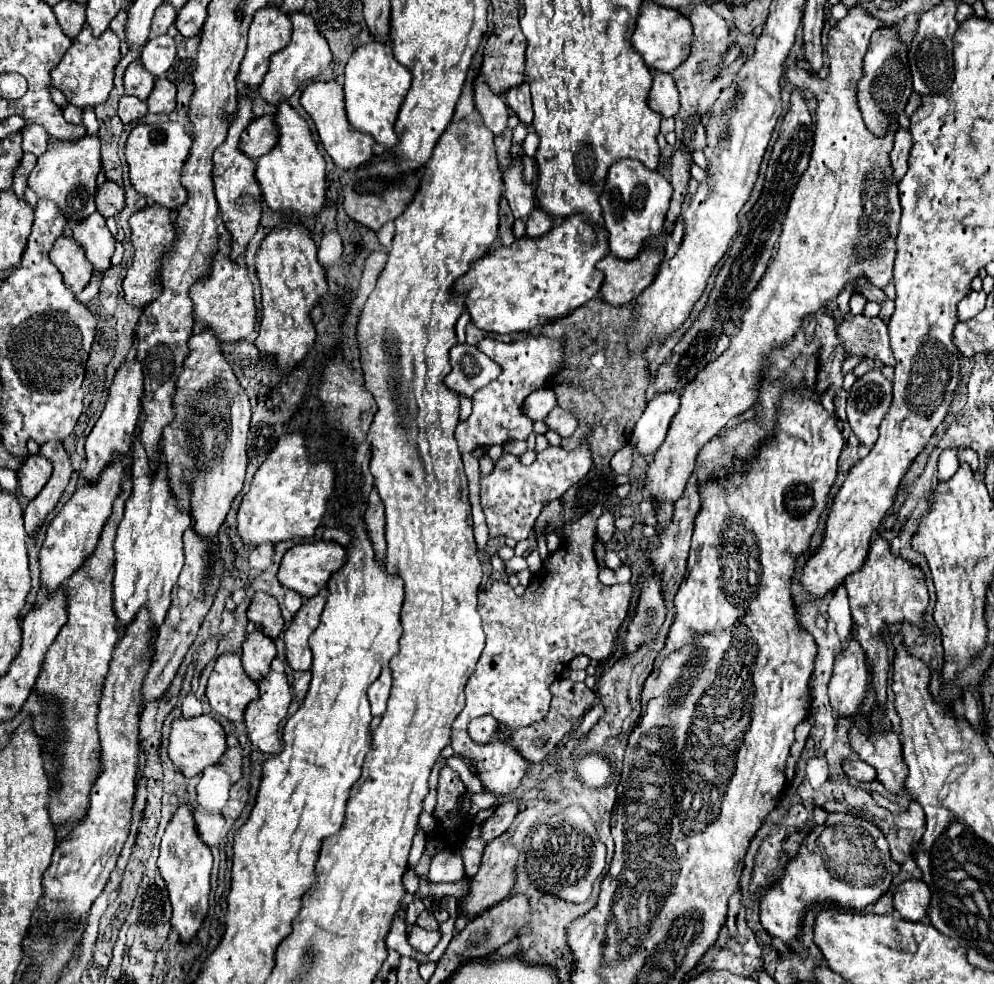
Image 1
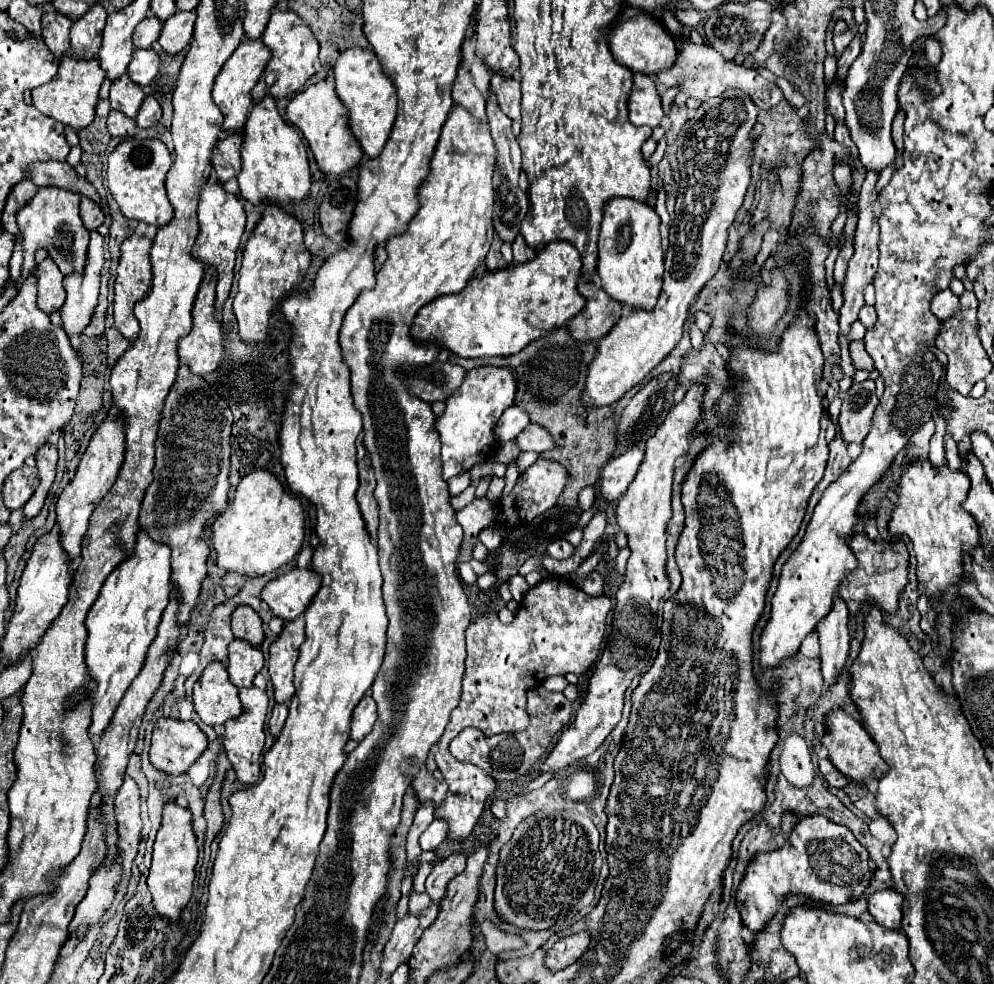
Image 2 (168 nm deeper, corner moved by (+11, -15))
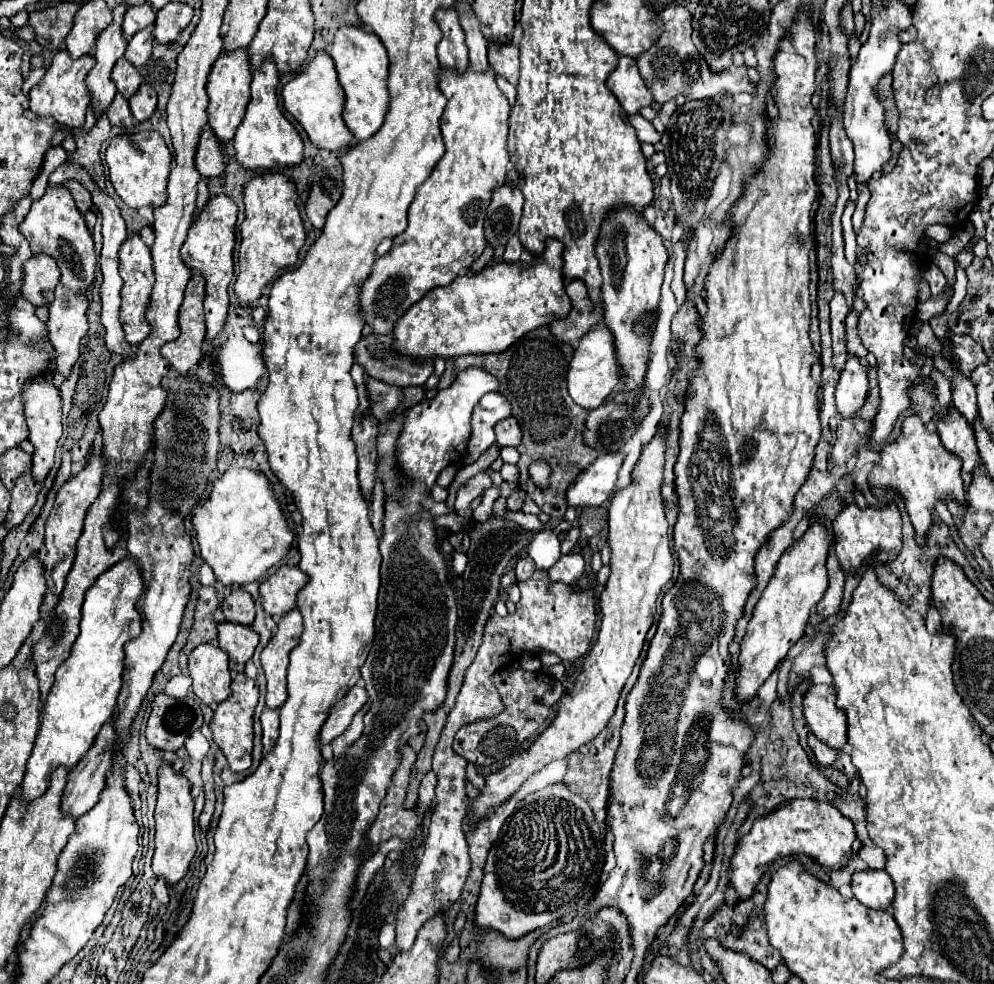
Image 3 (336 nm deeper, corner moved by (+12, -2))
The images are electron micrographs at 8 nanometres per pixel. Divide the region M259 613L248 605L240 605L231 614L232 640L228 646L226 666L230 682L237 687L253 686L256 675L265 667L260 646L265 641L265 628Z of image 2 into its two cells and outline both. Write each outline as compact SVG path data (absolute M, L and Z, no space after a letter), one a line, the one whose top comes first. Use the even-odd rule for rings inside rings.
M240 605L231 614L232 638L248 641L253 647L260 648L265 641L265 628L259 613L248 605Z
M232 638L228 646L229 657L226 666L230 682L237 687L253 686L256 675L265 667L265 658L260 648L253 647L248 641Z

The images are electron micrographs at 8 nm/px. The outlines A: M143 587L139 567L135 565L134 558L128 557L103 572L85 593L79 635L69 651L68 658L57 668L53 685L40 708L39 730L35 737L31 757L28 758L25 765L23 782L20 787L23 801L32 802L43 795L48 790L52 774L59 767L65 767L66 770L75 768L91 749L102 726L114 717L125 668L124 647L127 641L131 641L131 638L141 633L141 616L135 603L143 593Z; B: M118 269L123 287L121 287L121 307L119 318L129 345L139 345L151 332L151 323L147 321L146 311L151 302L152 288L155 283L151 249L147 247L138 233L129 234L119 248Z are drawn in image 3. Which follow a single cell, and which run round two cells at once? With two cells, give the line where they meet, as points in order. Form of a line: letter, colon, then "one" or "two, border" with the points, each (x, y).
A: one
B: one

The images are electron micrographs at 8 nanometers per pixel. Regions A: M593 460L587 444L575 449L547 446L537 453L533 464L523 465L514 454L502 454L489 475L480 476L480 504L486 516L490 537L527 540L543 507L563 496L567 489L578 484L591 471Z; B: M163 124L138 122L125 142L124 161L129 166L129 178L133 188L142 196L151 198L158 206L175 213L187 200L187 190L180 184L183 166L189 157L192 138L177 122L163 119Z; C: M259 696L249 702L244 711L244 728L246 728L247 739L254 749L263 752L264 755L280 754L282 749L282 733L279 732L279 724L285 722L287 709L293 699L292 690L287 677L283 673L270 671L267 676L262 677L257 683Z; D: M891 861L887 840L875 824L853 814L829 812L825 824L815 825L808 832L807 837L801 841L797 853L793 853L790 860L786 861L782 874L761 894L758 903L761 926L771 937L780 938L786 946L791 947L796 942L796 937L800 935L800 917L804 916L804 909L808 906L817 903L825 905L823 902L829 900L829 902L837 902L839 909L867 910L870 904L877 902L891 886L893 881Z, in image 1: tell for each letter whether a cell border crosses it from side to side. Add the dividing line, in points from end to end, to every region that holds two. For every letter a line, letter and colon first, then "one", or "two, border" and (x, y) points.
A: one
B: one
C: one
D: one

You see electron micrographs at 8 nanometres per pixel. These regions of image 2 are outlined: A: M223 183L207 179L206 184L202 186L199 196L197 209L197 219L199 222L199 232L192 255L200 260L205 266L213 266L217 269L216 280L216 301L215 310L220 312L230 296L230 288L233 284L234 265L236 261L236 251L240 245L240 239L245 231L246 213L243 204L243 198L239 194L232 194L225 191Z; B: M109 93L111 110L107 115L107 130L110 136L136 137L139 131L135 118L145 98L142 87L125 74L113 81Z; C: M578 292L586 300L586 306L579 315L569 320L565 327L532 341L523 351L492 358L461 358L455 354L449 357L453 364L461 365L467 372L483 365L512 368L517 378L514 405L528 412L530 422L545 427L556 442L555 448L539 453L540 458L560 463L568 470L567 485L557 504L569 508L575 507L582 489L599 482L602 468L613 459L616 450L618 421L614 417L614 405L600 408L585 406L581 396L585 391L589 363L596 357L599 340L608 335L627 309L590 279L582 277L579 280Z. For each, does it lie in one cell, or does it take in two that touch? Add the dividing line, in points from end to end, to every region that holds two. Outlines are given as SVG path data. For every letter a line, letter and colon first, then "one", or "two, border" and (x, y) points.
A: one
B: two, border (111, 109), (120, 110), (134, 118)
C: two, border (566, 325), (569, 332), (577, 339), (594, 339), (597, 342)

